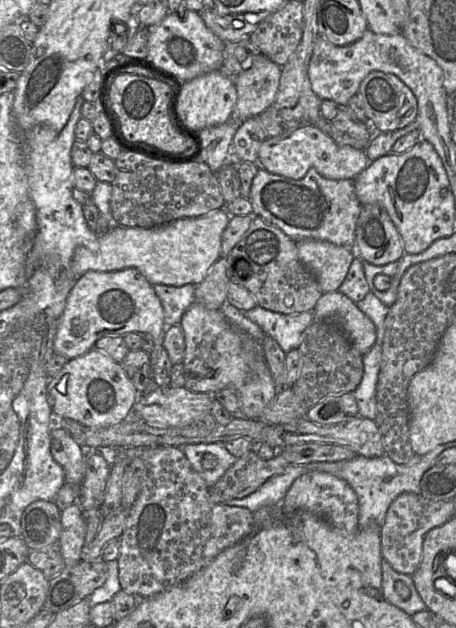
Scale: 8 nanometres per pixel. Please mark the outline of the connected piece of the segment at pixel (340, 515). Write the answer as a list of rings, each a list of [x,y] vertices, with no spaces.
[[[310,471],[298,477],[281,502],[287,513],[308,511],[326,520],[332,526],[354,533],[359,529],[359,505],[355,491],[344,480],[329,473]]]

